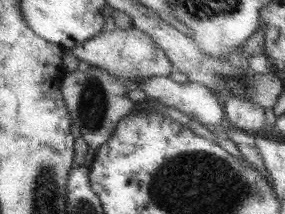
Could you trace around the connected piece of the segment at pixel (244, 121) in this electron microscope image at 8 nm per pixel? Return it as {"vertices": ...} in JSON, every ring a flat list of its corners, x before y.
{"vertices":[[231,97,223,108,227,124,236,130,254,134,268,129,265,111,252,102]]}

